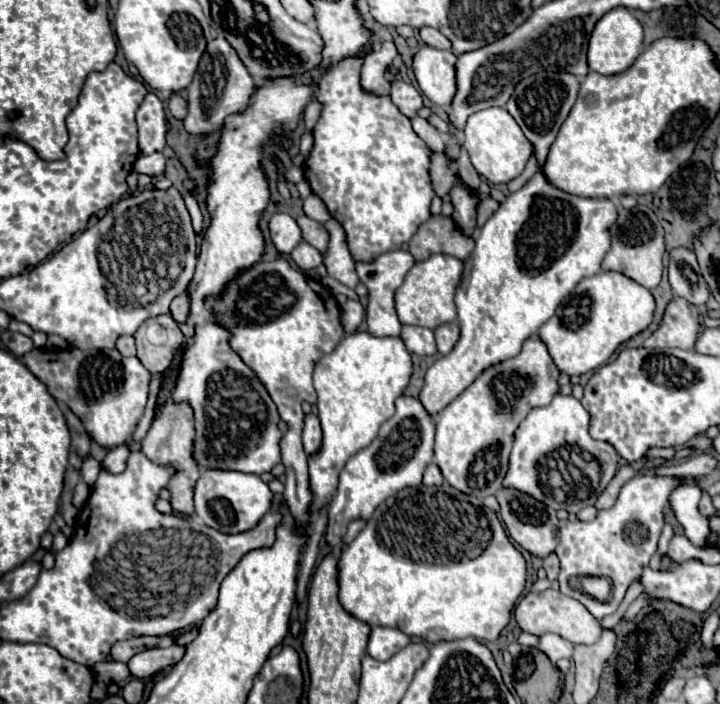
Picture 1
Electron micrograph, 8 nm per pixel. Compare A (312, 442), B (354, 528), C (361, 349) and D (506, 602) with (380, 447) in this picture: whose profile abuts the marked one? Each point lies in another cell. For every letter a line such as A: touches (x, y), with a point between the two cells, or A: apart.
A: apart
B: touches (347, 526)
C: touches (364, 447)
D: touches (391, 496)

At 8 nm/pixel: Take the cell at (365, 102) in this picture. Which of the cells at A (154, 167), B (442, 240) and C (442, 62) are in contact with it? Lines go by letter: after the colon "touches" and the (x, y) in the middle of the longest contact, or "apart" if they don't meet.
A: apart
B: touches (416, 230)
C: apart

